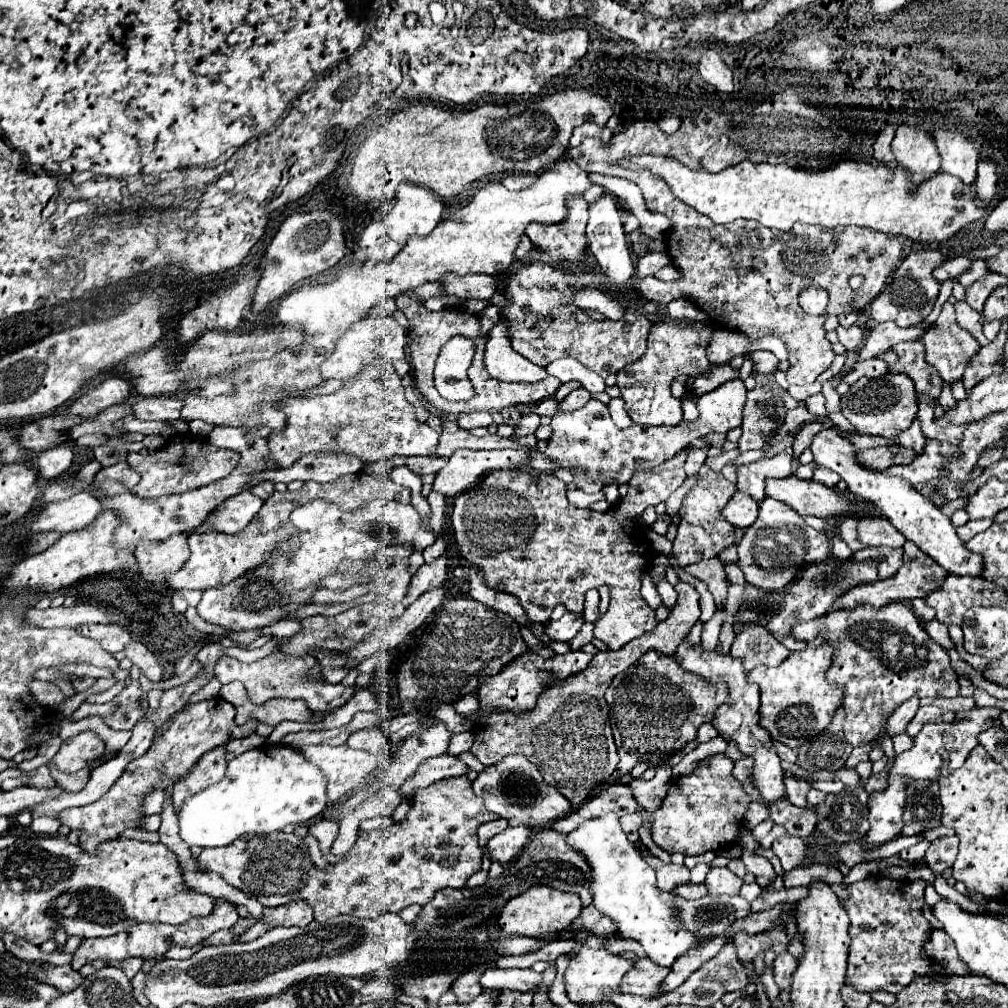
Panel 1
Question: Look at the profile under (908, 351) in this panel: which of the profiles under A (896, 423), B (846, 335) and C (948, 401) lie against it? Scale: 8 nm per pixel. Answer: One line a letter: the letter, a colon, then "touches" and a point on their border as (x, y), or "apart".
A: touches (908, 377)
B: apart
C: touches (941, 390)

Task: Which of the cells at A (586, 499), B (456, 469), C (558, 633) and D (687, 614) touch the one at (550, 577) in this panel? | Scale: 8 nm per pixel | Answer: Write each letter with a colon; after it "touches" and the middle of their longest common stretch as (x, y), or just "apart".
A: touches (573, 504)
B: touches (490, 472)
C: touches (574, 612)
D: touches (643, 634)

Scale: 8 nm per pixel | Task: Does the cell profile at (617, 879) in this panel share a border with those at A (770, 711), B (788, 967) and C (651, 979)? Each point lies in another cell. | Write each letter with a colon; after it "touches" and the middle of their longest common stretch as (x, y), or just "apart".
A: apart
B: apart
C: touches (655, 963)

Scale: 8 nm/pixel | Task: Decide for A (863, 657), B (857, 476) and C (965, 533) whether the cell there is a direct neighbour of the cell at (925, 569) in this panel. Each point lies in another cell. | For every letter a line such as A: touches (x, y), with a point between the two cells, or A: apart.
A: touches (870, 606)
B: touches (928, 555)
C: apart

